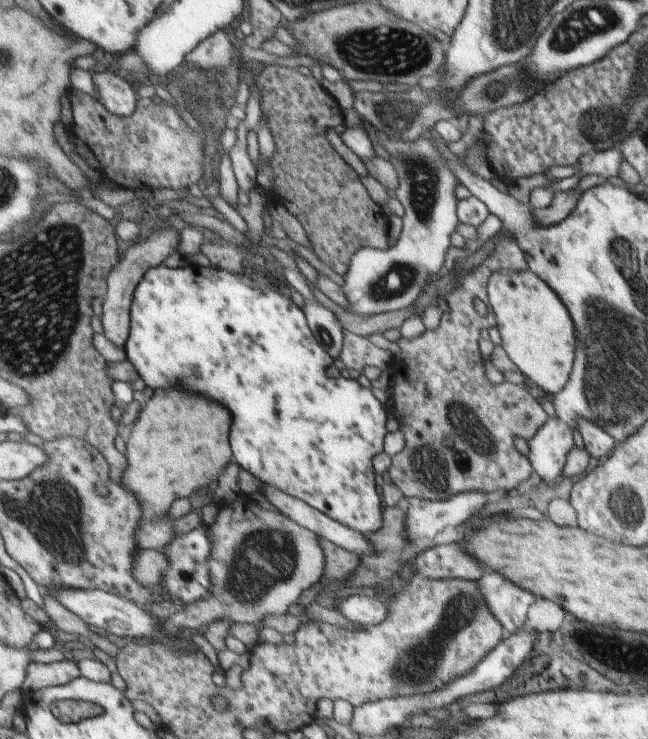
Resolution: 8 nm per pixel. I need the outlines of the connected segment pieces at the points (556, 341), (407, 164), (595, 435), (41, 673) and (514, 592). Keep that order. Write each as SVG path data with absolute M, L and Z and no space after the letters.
M496 271L487 284L489 305L494 311L502 346L521 374L546 392L559 393L572 372L576 356L576 329L561 298L532 271Z
M376 129L376 140L386 150L389 161L399 178L395 190L405 210L403 231L394 247L386 250L374 247L360 248L353 254L342 292L349 304L348 313L369 317L388 311L406 310L421 294L431 274L444 266L446 251L450 248L450 234L459 223L456 186L461 184L455 172L447 165L437 146L424 134L415 141L391 139Z
M582 416L577 420L577 428L591 457L598 458L599 462L604 462L610 457L618 443L611 434L608 434L600 425Z
M66 658L54 663L32 663L23 690L37 692L52 686L65 686L84 676L79 663Z
M488 572L480 578L480 594L492 616L502 625L506 635L517 633L527 624L527 614L534 596Z

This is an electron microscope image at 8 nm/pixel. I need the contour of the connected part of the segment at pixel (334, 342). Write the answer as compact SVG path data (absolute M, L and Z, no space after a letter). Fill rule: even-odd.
M305 299L301 308L306 312L308 324L310 324L312 332L316 334L322 349L326 350L328 355L339 358L343 347L344 330L341 322L335 317L334 311L317 300Z

